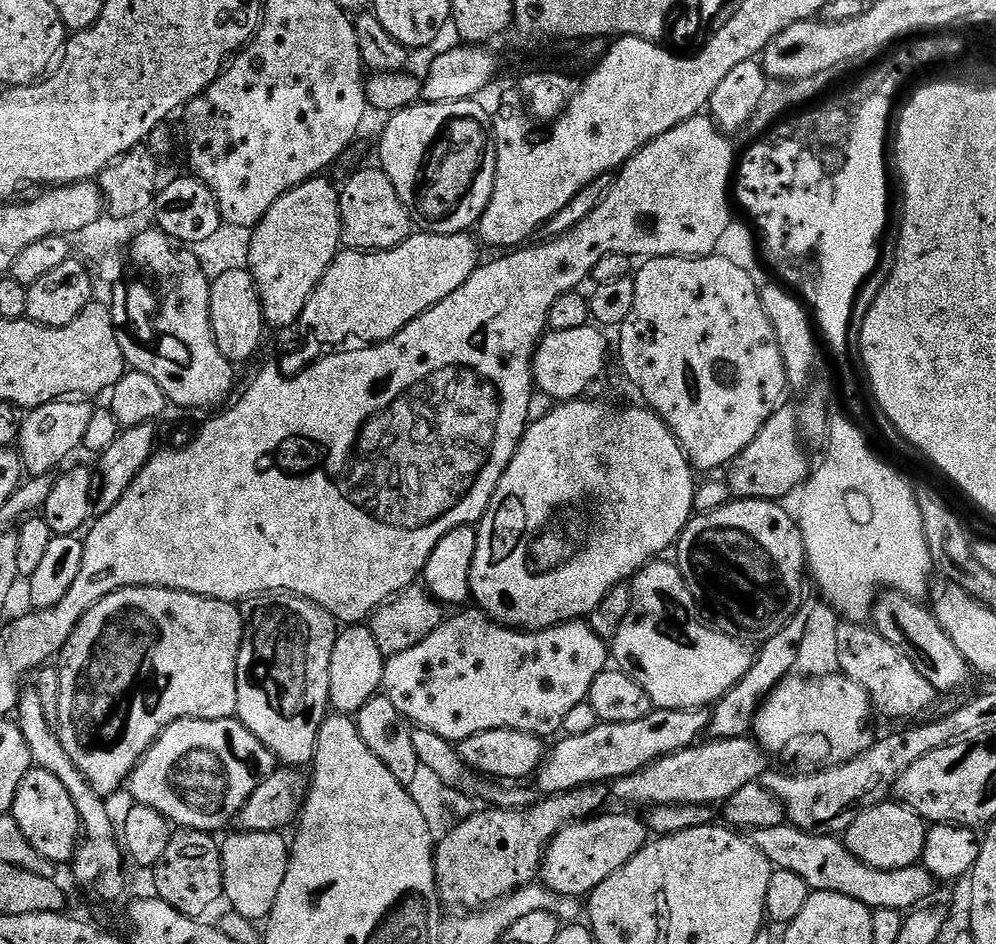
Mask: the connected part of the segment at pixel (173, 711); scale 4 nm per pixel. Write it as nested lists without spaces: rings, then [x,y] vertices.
[[[123,588],[117,592],[112,592],[106,598],[102,598],[102,602],[98,602],[88,613],[78,622],[78,626],[74,630],[74,634],[70,634],[70,638],[66,642],[66,646],[58,657],[58,667],[60,670],[60,726],[58,735],[62,746],[66,750],[66,754],[70,754],[70,762],[74,762],[74,766],[78,768],[80,773],[86,778],[86,782],[90,782],[92,789],[99,796],[111,798],[119,788],[123,789],[127,785],[128,778],[136,768],[136,763],[145,756],[150,750],[150,746],[156,741],[162,733],[165,732],[174,722],[179,720],[231,720],[236,716],[236,703],[238,702],[238,686],[236,685],[236,671],[238,670],[238,654],[242,646],[242,638],[244,637],[244,621],[246,619],[243,611],[239,612],[237,605],[230,600],[215,600],[214,598],[206,598],[198,594],[190,594],[189,592],[175,592],[173,588]]]

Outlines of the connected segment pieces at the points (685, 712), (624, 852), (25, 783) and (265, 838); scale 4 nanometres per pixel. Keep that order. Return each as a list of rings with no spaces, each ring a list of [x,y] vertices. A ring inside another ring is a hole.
[[[656,708],[650,714],[646,714],[646,718],[638,718],[638,722],[601,722],[587,734],[564,736],[557,739],[557,744],[553,748],[551,745],[550,751],[545,755],[544,762],[534,777],[534,784],[537,784],[535,787],[540,787],[544,791],[541,793],[549,797],[575,788],[600,786],[605,782],[641,772],[646,765],[654,763],[655,760],[692,747],[707,733],[711,718],[712,713],[708,708]]]
[[[597,814],[587,820],[577,820],[566,825],[544,851],[539,879],[552,892],[560,896],[587,897],[599,884],[606,882],[614,870],[622,870],[634,854],[649,843],[647,823],[636,816],[604,816]]]
[[[35,766],[29,768],[18,786],[10,815],[44,862],[67,865],[71,861],[81,837],[80,819],[74,810],[74,802],[70,802],[70,794],[66,794],[66,788],[54,778],[54,774]]]
[[[233,831],[233,836],[228,836],[220,844],[220,861],[224,871],[223,899],[228,899],[228,904],[244,920],[267,921],[268,916],[274,910],[274,902],[278,898],[278,890],[282,890],[282,881],[286,879],[290,844],[285,837],[278,832],[253,832]]]

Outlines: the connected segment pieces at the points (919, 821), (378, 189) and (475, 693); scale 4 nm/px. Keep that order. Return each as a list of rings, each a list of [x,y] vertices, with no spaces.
[[[885,802],[858,814],[842,839],[862,863],[878,870],[902,870],[921,863],[927,833],[926,822],[913,808],[899,802]]]
[[[379,167],[364,168],[356,172],[344,188],[339,189],[340,213],[342,214],[343,247],[348,250],[362,252],[387,252],[396,248],[403,240],[414,232],[414,221],[402,198],[398,198],[398,190],[390,182],[390,178]]]
[[[473,610],[453,620],[445,619],[420,644],[387,657],[382,692],[413,725],[453,742],[499,728],[549,738],[563,729],[566,714],[574,706],[587,701],[594,678],[609,664],[609,645],[593,634],[587,623],[569,622],[539,632],[526,632],[503,627],[483,612]]]

